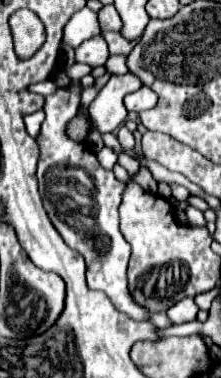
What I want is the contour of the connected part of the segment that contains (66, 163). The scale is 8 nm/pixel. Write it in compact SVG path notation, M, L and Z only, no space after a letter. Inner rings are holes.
M71 84L67 88L59 88L55 94L45 96L45 122L37 140L41 148L37 180L39 192L43 196L43 206L65 244L85 258L89 288L105 292L115 304L115 308L129 314L133 320L147 322L151 318L151 312L147 308L141 308L133 300L133 296L129 296L127 284L127 264L131 248L129 242L121 236L117 214L125 184L119 182L111 170L101 168L97 156L89 148L85 148L85 144L73 142L65 136L67 122L79 110L81 92L81 84Z

